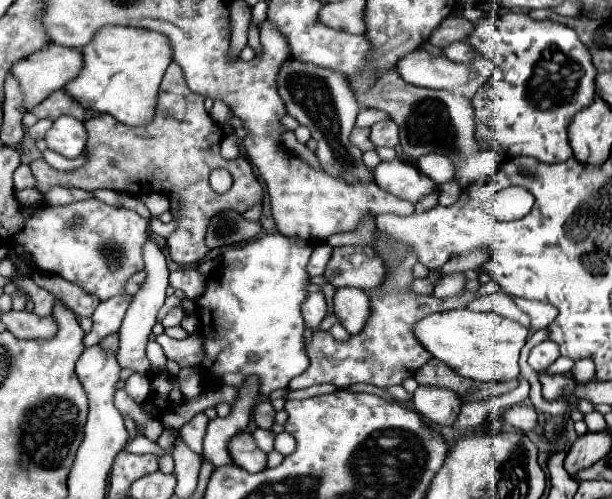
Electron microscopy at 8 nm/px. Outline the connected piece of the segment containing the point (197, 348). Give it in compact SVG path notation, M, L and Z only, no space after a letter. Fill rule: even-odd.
M198 332L190 334L186 340L172 340L166 334L156 336L156 342L162 346L168 360L174 360L180 368L202 364L204 360L204 340Z

